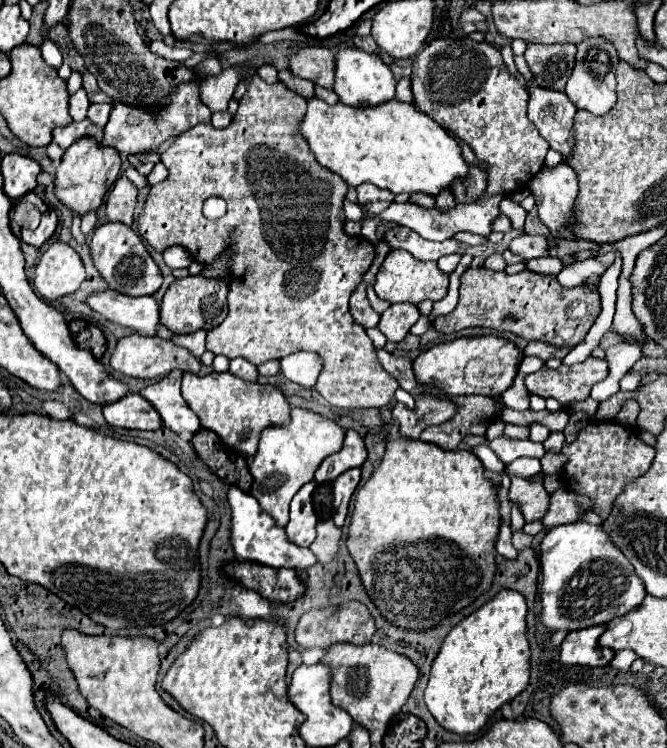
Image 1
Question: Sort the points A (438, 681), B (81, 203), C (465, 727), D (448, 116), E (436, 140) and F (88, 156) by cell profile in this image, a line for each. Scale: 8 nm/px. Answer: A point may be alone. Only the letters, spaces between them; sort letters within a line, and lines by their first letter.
A C
B F
D
E

